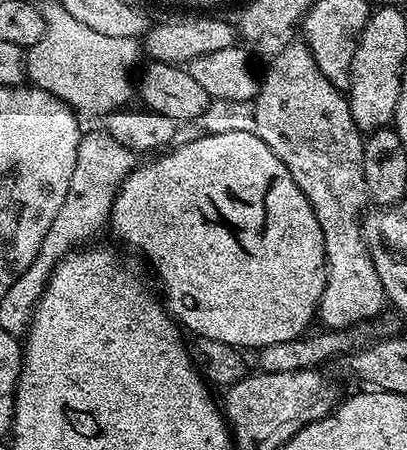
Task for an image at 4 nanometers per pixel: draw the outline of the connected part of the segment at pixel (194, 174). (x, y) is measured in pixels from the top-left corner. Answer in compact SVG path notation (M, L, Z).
M220 132L219 134L203 133L202 138L194 138L175 150L167 149L167 154L159 153L155 162L139 164L134 167L133 172L124 180L124 184L118 190L114 203L110 208L108 219L108 230L111 230L126 246L131 246L143 259L150 261L156 277L162 281L160 298L170 317L181 324L187 331L191 330L194 336L211 338L222 341L224 344L237 348L254 346L261 348L268 344L280 344L284 340L300 338L307 333L306 326L315 321L320 296L324 292L326 283L326 257L324 256L324 232L320 232L320 223L316 220L316 212L312 212L312 204L308 204L308 196L296 188L296 180L292 180L292 172L284 168L284 164L260 140L255 133L248 132Z

